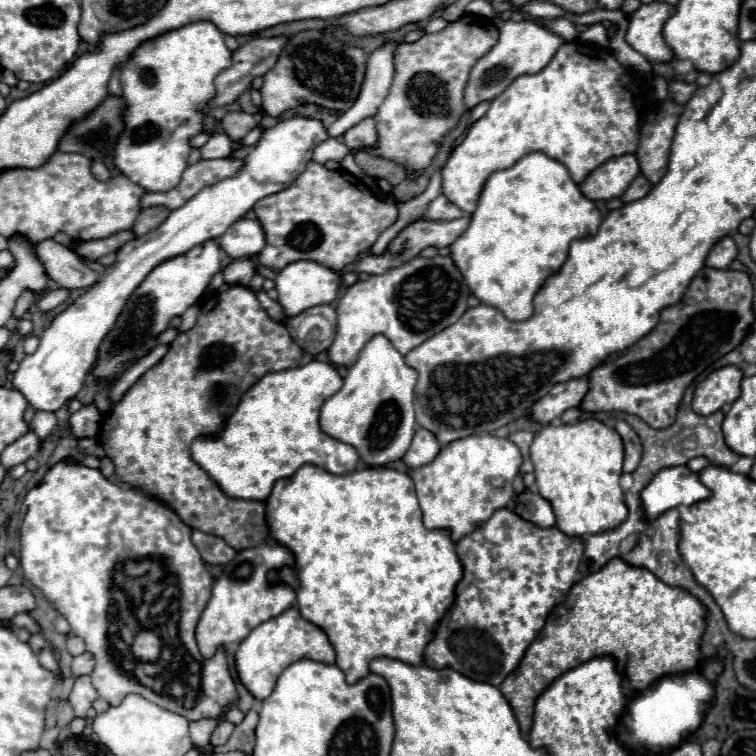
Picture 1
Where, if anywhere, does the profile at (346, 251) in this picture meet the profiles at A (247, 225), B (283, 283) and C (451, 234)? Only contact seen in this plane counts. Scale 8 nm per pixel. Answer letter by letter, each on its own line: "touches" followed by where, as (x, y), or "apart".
A: touches (263, 233)
B: touches (315, 261)
C: touches (361, 256)

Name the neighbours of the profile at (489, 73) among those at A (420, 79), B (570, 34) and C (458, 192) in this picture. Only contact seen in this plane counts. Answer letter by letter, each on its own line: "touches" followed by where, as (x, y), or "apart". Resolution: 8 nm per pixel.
A: touches (478, 61)
B: touches (551, 30)
C: touches (530, 73)

